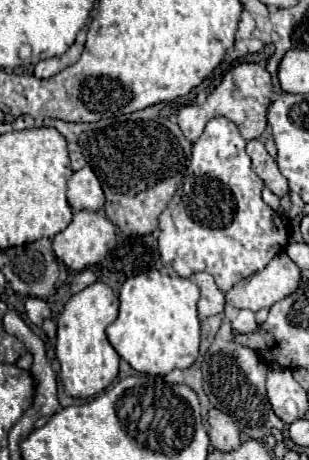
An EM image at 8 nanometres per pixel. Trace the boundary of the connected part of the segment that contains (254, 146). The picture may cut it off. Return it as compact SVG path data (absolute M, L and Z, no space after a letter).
M250 140L246 144L246 152L252 160L252 168L254 172L264 180L264 184L276 194L276 196L284 196L288 192L288 180L280 174L276 160L266 152L264 144L260 140Z

